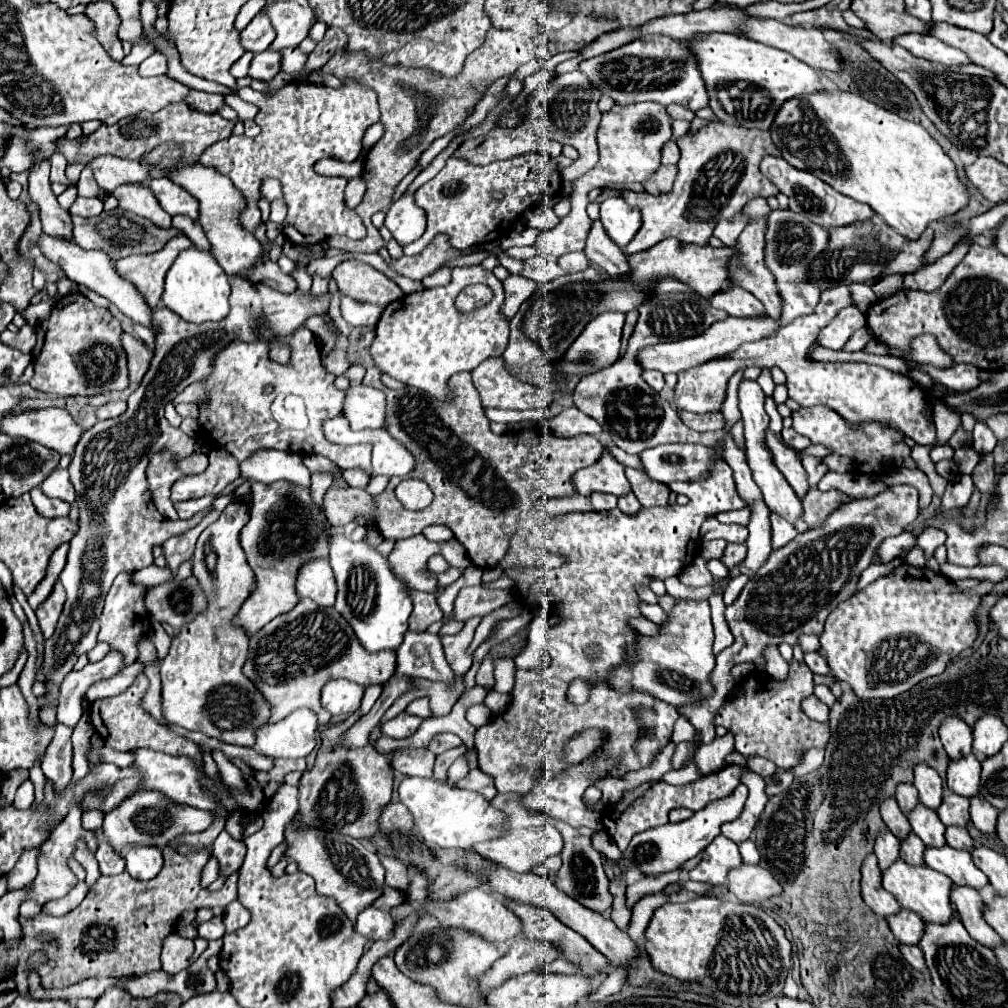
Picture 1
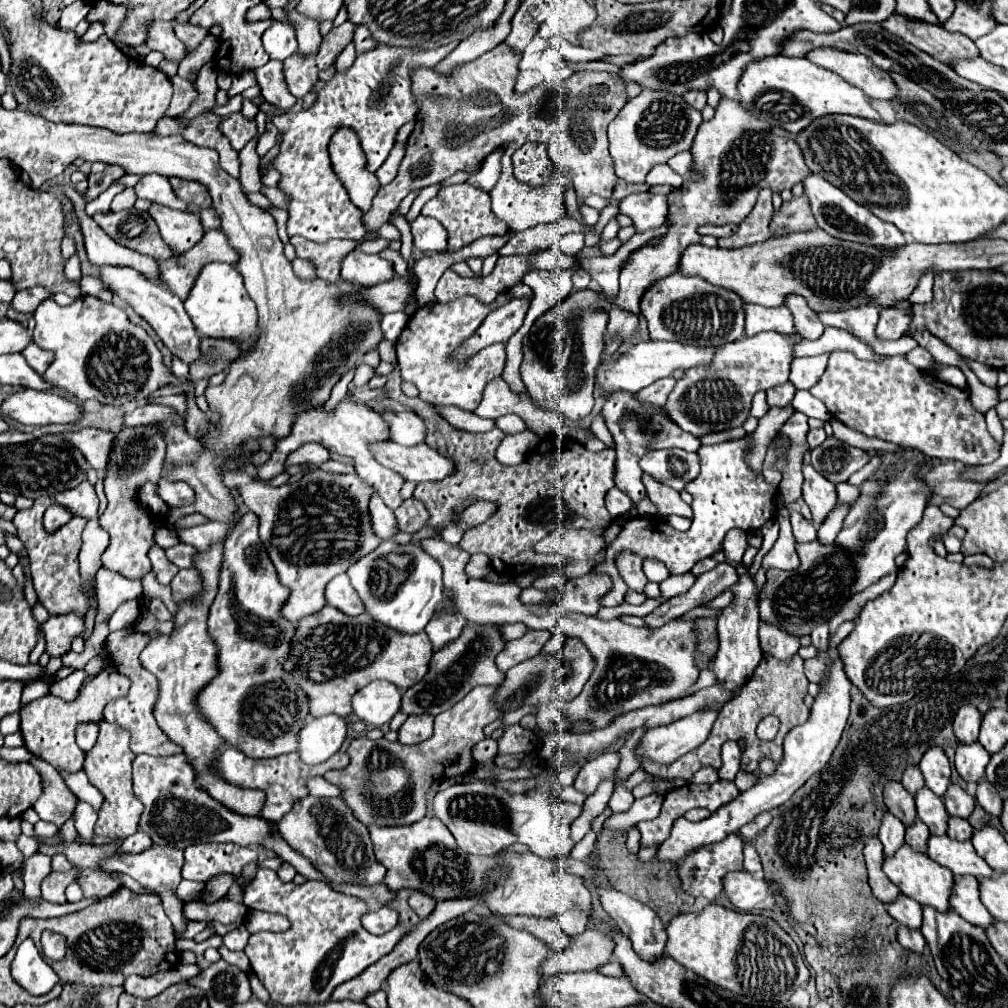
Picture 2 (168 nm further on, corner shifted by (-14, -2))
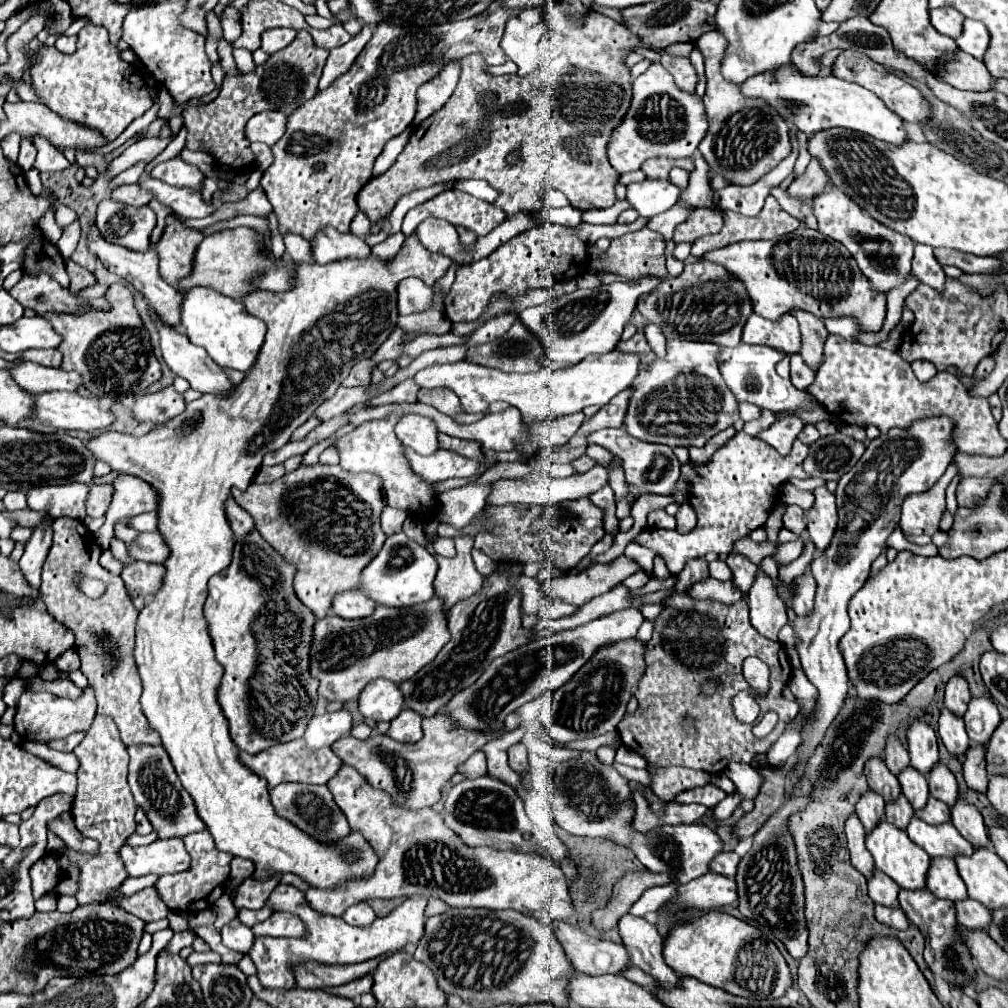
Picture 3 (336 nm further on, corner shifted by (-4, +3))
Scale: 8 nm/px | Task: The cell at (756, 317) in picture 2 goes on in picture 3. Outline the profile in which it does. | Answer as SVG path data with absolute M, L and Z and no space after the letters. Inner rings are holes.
M756 313L750 315L744 327L742 341L750 345L766 345L784 355L800 353L800 343L802 343L798 321L792 315L786 315L782 321L772 323L766 321L764 317L758 317Z

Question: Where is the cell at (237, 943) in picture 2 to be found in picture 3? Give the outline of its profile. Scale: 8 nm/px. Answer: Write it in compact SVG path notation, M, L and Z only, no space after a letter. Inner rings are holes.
M234 919L230 923L226 923L222 927L222 941L226 947L234 949L234 951L240 951L240 953L248 953L254 945L254 933L250 927L246 927L242 921Z

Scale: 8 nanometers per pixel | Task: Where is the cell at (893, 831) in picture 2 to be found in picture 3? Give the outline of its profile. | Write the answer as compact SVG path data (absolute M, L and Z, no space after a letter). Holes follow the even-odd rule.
M868 789L856 803L856 813L858 813L864 829L872 831L878 825L878 821L884 819L884 799L878 793Z

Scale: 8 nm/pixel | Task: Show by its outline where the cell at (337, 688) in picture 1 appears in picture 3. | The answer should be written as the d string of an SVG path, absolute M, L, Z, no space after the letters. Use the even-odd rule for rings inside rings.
M376 679L360 693L360 713L372 721L392 721L404 707L402 691L388 679Z

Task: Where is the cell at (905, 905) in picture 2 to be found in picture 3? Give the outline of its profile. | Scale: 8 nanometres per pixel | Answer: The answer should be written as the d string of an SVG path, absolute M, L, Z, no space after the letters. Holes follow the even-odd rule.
M874 869L870 881L868 881L868 895L874 903L886 905L886 907L896 907L898 905L898 885L882 871Z

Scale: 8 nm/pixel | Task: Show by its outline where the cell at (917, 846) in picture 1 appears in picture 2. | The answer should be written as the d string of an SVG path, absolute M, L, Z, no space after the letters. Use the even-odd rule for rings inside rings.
M916 820L914 826L910 826L910 828L906 830L906 844L908 844L914 852L926 854L926 850L928 850L928 846L926 846L926 844L928 844L928 838L930 838L930 832L928 832L926 824L920 822L920 820Z

